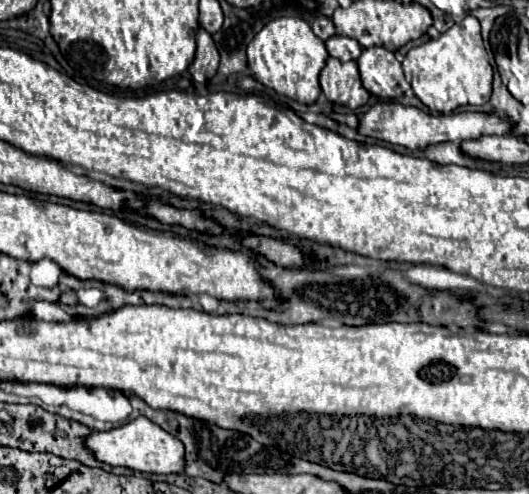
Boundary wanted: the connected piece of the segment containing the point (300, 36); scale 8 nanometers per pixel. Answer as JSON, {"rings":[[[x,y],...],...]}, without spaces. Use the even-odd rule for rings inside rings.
{"rings":[[[279,17],[267,23],[249,43],[247,61],[253,77],[269,89],[275,89],[279,95],[291,97],[299,103],[311,105],[317,101],[319,71],[323,69],[329,53],[325,43],[311,31],[309,23],[299,17]]]}

